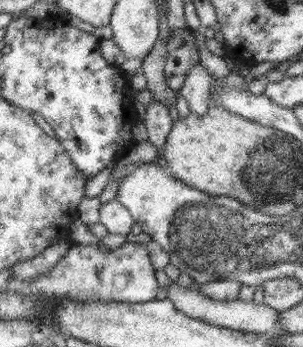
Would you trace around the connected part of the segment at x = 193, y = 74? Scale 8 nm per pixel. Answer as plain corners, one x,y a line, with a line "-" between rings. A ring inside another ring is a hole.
202,63
194,67
186,77
184,85
179,89
180,95
188,103
190,111
194,115
206,115
212,102
211,87
212,78
202,67

